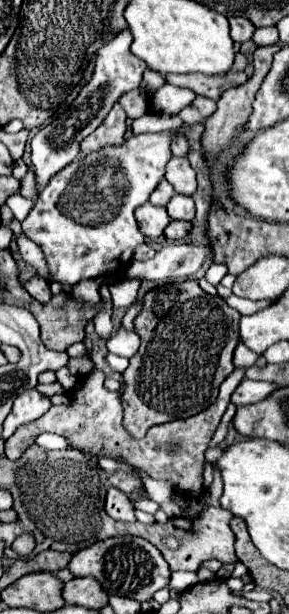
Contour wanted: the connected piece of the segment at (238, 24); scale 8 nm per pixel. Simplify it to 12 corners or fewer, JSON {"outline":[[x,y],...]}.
{"outline":[[231,17],[231,39],[251,41],[255,25],[245,17]]}

